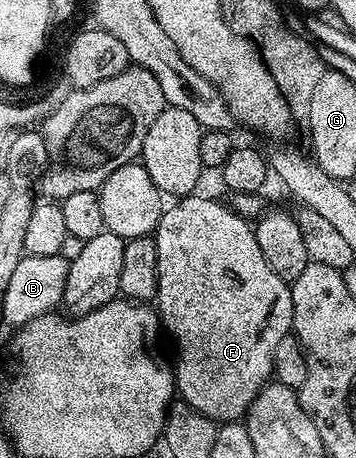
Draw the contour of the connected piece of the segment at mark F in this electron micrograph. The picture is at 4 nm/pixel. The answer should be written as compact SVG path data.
M194 193L181 198L164 208L161 212L161 220L155 232L157 240L157 252L159 253L159 285L157 286L157 298L155 310L161 316L161 325L166 332L173 334L177 342L177 363L175 359L175 391L178 396L189 406L194 407L199 413L203 413L209 419L218 424L232 423L240 420L248 412L255 397L266 383L270 382L273 373L273 358L275 348L283 337L287 337L293 330L293 306L291 305L290 284L267 265L267 257L263 257L263 249L259 249L256 230L251 226L250 220L244 215L237 214L232 206L216 203L213 199L204 199L201 193Z

